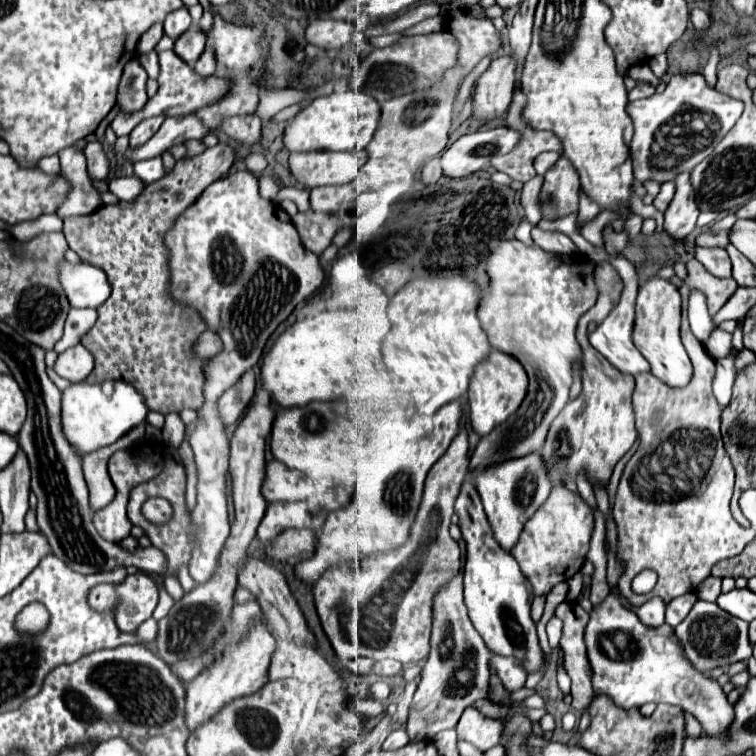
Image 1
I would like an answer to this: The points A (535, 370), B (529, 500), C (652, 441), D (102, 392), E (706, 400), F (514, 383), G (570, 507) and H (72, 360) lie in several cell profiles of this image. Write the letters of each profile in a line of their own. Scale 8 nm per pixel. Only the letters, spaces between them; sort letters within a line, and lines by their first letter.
A
B
C E
D
F
G
H

